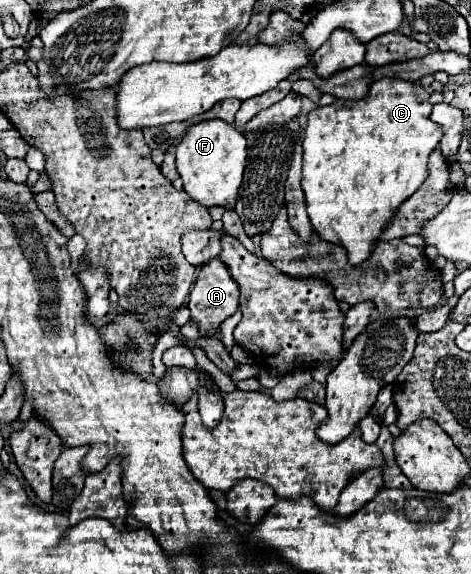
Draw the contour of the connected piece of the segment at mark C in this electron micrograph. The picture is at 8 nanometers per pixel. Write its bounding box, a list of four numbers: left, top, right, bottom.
[303,77,441,265]

